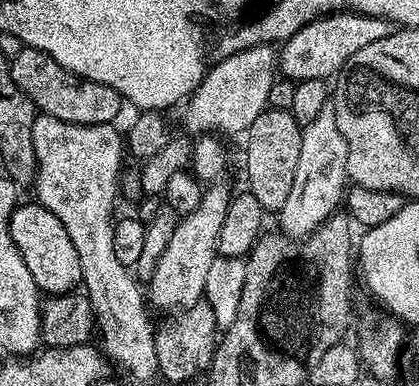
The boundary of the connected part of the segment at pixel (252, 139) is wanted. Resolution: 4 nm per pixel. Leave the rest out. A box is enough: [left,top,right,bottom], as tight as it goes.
[245,108,302,214]

